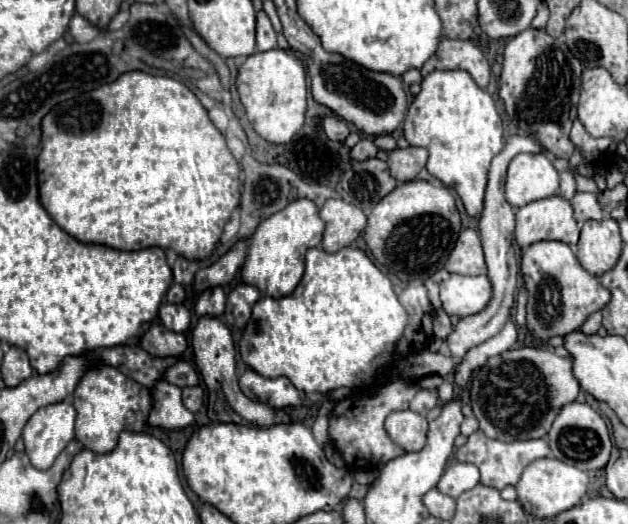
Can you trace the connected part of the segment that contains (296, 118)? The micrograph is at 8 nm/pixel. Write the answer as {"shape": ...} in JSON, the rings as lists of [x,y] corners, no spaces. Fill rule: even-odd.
{"shape":[[[285,50],[251,54],[237,72],[237,92],[255,132],[273,144],[289,142],[305,122],[307,76],[299,60]]]}

